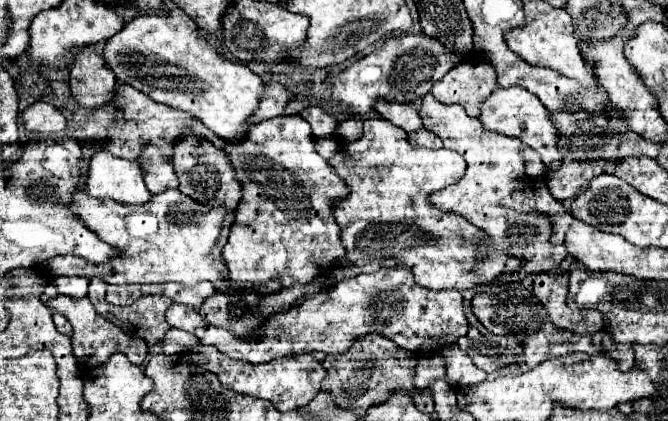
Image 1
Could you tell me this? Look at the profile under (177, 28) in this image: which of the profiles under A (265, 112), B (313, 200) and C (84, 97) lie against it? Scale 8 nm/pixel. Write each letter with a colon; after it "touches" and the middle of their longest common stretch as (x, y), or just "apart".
A: touches (258, 104)
B: touches (242, 139)
C: touches (112, 72)

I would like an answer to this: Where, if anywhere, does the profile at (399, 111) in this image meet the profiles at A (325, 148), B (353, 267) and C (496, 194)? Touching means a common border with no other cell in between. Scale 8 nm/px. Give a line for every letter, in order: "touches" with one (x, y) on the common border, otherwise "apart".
A: apart
B: touches (395, 125)
C: touches (420, 118)

